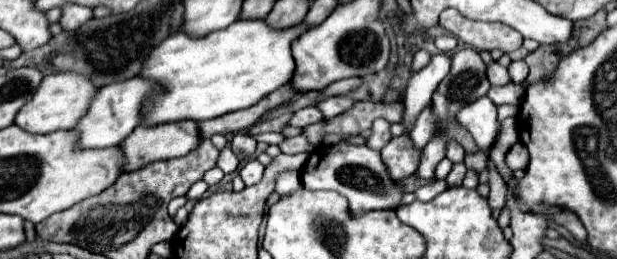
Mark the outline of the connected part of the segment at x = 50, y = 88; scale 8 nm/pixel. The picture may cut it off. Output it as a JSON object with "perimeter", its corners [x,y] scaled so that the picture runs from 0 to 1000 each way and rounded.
{"perimeter":[[[104,274],[104,282],[84,282],[75,290],[58,344],[55,375],[32,421],[26,444],[26,483],[55,506],[55,514],[81,514],[94,498],[117,498],[133,444],[139,444],[139,421],[146,421],[146,382],[152,382],[159,336],[146,320],[146,297],[126,290],[123,274]]]}

